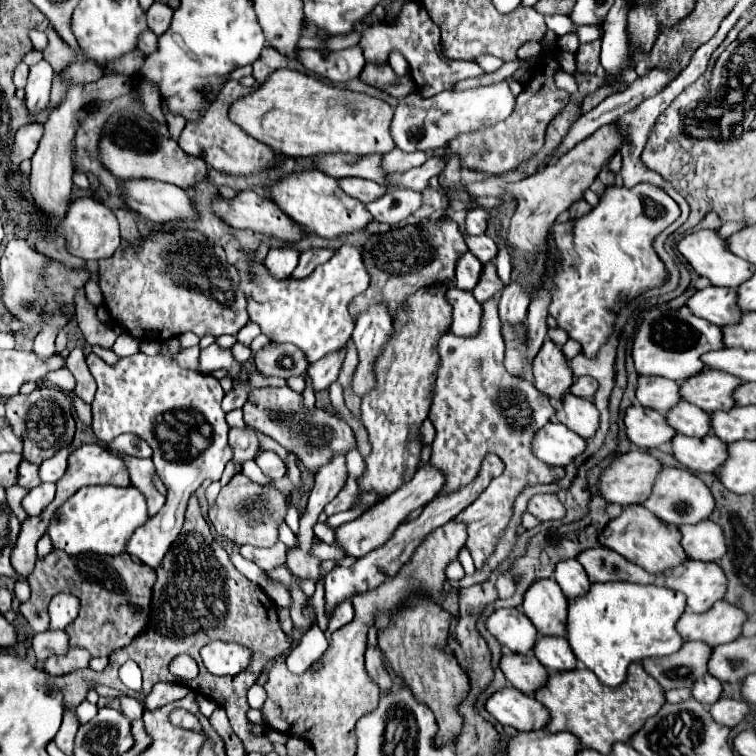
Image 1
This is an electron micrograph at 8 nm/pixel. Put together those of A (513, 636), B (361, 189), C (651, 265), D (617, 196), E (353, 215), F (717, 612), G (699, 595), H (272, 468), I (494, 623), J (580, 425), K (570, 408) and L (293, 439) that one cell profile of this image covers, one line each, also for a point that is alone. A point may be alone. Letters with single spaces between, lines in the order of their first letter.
A I
B
C D
E
F
G
H
J K
L

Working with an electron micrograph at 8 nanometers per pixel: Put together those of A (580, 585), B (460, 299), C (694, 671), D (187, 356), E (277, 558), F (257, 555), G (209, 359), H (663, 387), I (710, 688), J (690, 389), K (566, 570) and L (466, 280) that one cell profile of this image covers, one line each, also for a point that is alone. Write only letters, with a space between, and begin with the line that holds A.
A K
B
C
D
E F
G
H
I
J
L

